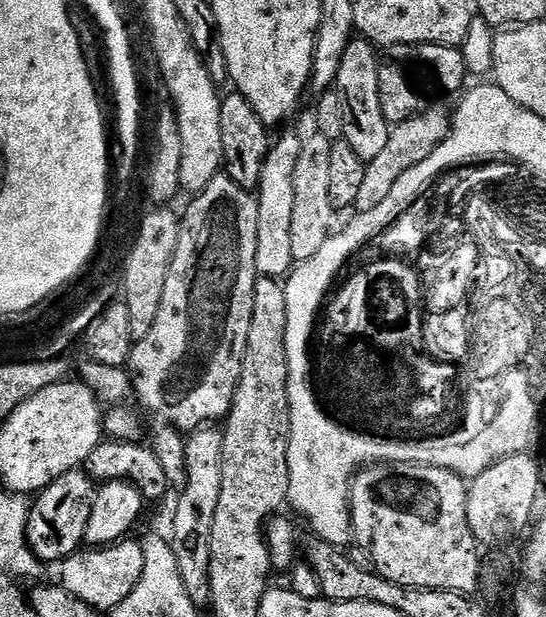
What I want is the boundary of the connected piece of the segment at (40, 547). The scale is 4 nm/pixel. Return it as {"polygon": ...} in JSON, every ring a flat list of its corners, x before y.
{"polygon":[[82,468,71,469,53,483,39,490,31,501,31,514,27,520,27,542,40,562,61,563,79,552,85,542,85,527,89,527,89,514,97,492,96,482]]}

